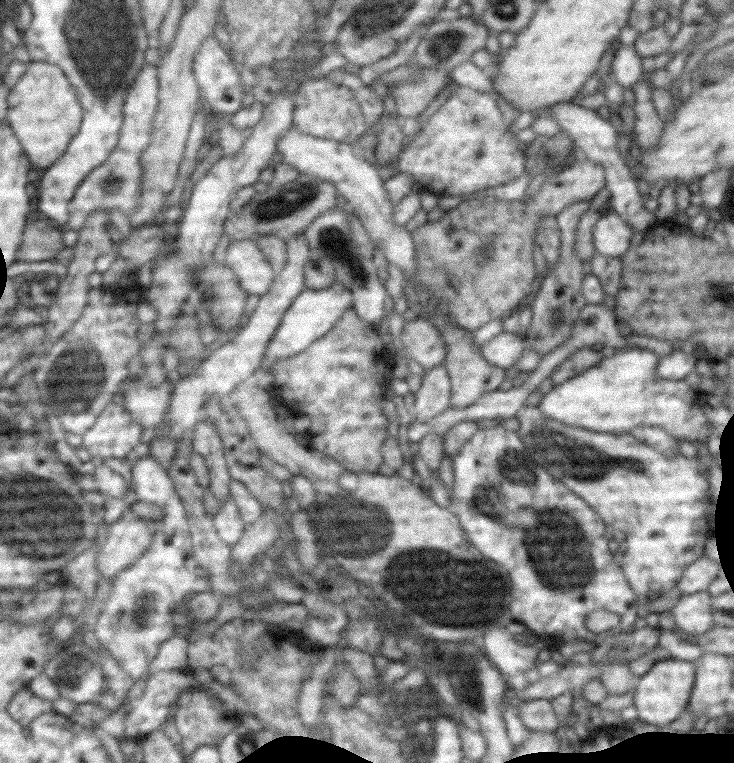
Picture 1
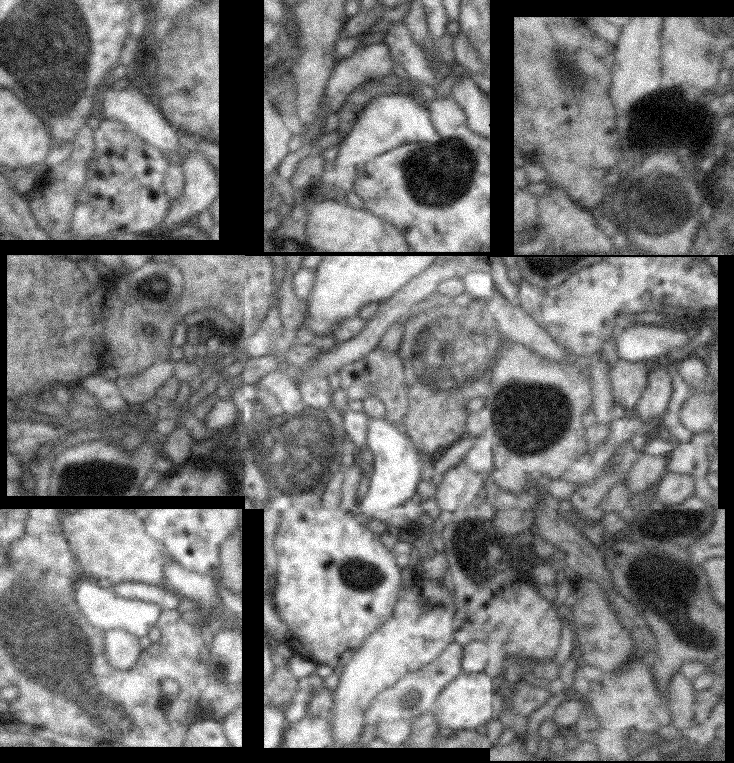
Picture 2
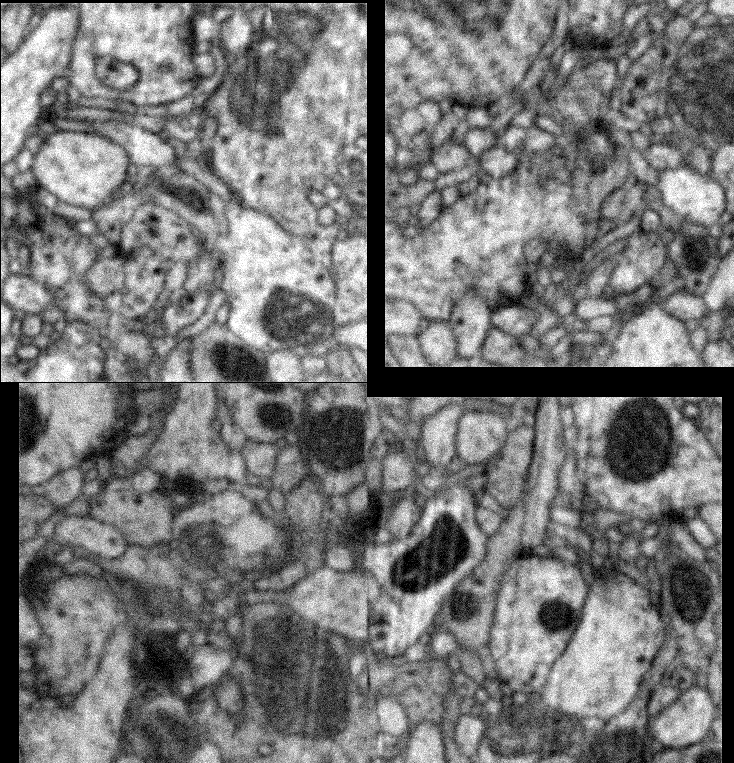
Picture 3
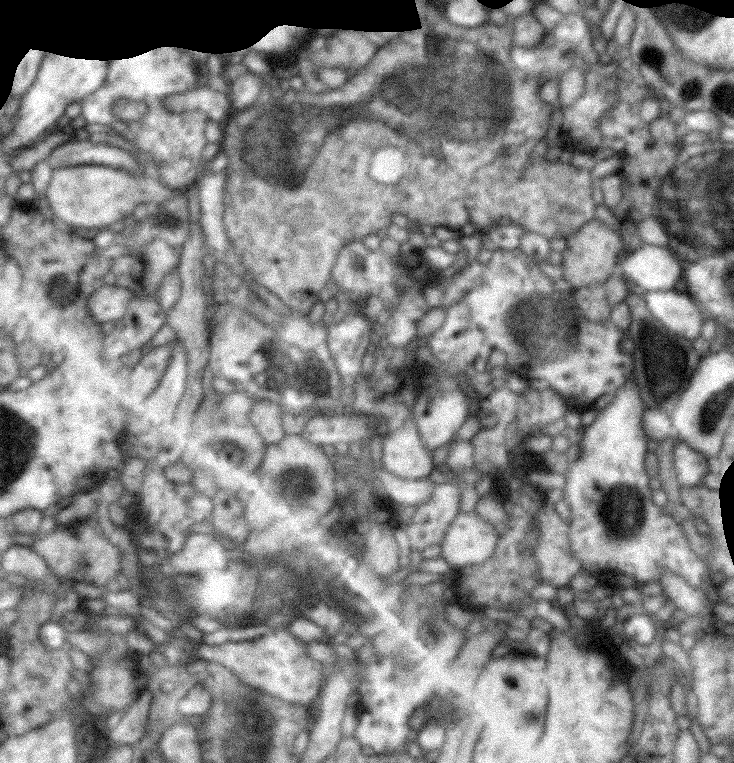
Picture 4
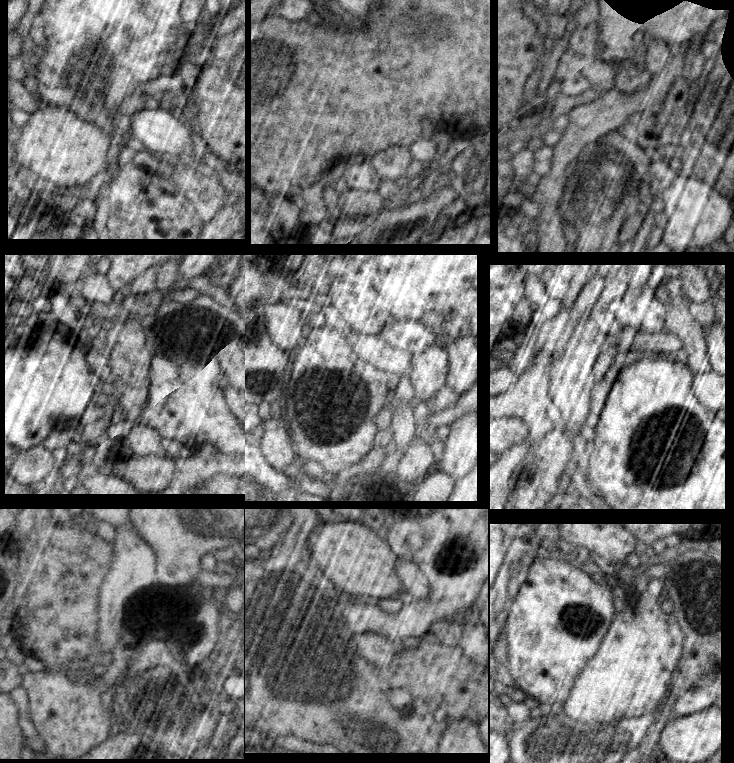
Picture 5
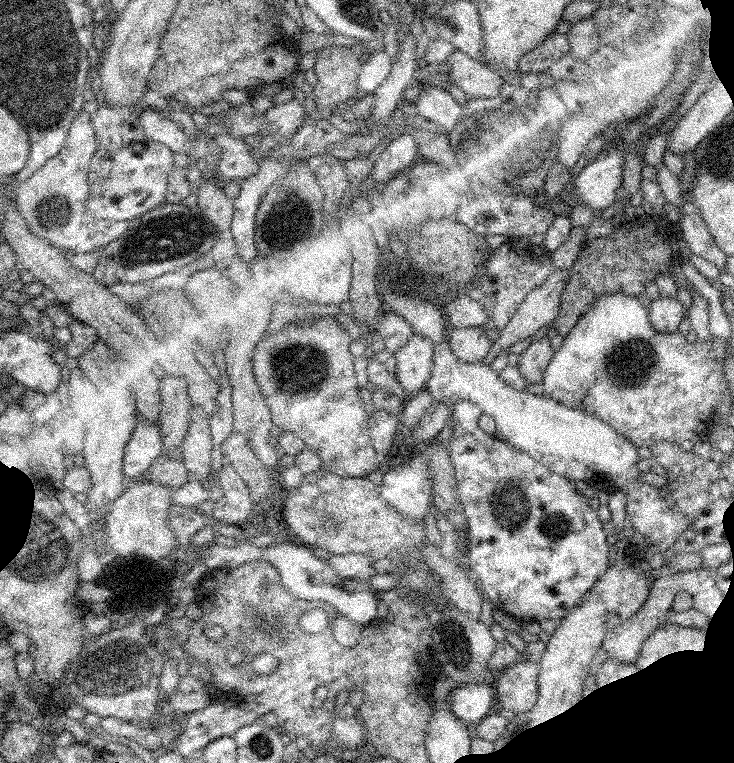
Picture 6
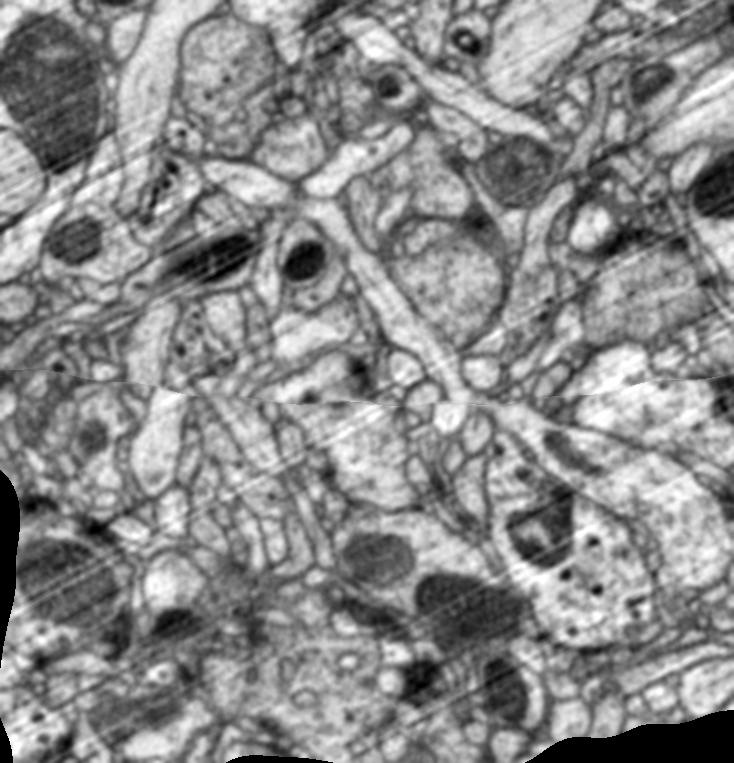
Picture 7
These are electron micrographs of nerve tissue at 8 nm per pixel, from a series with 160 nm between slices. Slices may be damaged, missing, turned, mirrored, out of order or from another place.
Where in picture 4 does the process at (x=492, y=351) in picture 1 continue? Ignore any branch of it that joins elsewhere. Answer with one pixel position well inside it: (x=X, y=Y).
(x=469, y=540)

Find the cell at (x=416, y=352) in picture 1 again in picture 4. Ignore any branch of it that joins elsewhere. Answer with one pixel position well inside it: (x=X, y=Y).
(x=402, y=453)

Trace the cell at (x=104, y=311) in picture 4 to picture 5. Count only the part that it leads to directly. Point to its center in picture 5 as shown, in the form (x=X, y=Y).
(x=69, y=261)

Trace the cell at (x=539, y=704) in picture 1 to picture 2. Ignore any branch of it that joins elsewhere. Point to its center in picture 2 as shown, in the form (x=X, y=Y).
(x=309, y=737)

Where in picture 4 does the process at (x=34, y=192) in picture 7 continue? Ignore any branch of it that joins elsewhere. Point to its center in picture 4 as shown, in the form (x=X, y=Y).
(x=85, y=197)

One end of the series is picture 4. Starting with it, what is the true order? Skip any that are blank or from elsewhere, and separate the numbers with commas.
4, 3, 5, 2, 6, 7, 1

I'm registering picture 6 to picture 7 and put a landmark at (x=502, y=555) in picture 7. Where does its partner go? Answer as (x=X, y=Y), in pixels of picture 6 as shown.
(x=461, y=523)

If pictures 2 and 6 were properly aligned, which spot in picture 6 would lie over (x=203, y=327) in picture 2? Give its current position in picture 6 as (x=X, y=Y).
(x=393, y=39)

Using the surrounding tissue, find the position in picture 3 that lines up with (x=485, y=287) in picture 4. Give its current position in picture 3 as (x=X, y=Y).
(x=505, y=190)

